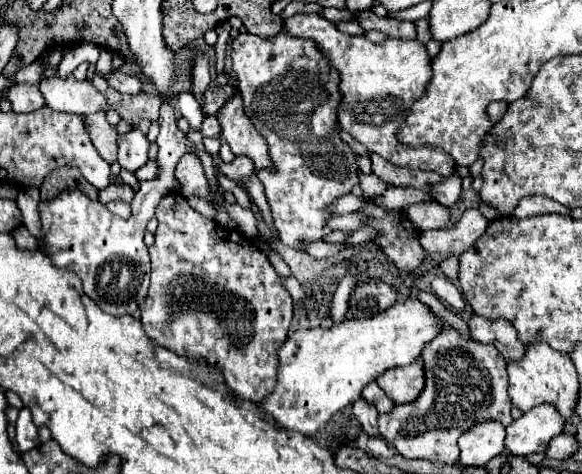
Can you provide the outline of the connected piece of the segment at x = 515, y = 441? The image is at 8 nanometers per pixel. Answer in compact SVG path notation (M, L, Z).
M540 404L506 428L506 448L514 456L544 452L548 442L560 434L564 418L556 406Z

